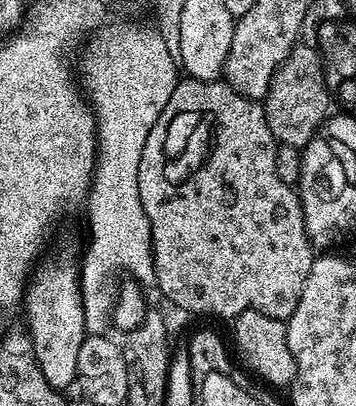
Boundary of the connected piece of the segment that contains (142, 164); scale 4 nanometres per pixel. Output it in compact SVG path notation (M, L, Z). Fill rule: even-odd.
M188 76L183 80L177 81L174 92L170 96L170 100L166 104L162 116L158 116L154 128L150 128L150 136L146 136L146 145L142 148L142 160L138 160L138 196L142 196L142 212L146 212L146 220L150 220L150 224L152 225L152 274L154 275L154 279L156 278L156 286L178 309L189 310L192 314L213 314L216 318L228 318L227 320L235 320L239 314L247 310L257 310L258 312L266 312L266 316L274 316L281 320L287 320L294 312L294 308L298 308L298 300L302 296L302 288L306 288L306 276L310 276L314 247L312 241L308 239L308 233L306 232L300 195L293 187L286 184L286 180L281 180L276 171L277 145L276 137L272 135L270 128L266 124L266 112L264 111L263 105L257 99L242 96L223 80L207 82L206 80Z

